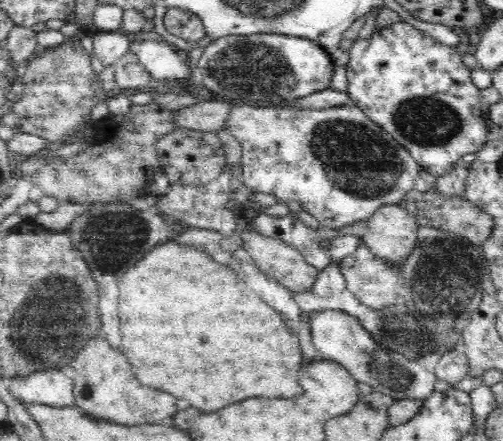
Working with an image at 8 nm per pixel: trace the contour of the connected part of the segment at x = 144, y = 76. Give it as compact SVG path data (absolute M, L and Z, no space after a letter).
M131 51L115 60L113 67L115 69L117 92L124 88L146 90L153 85L150 73L141 65L138 56Z

